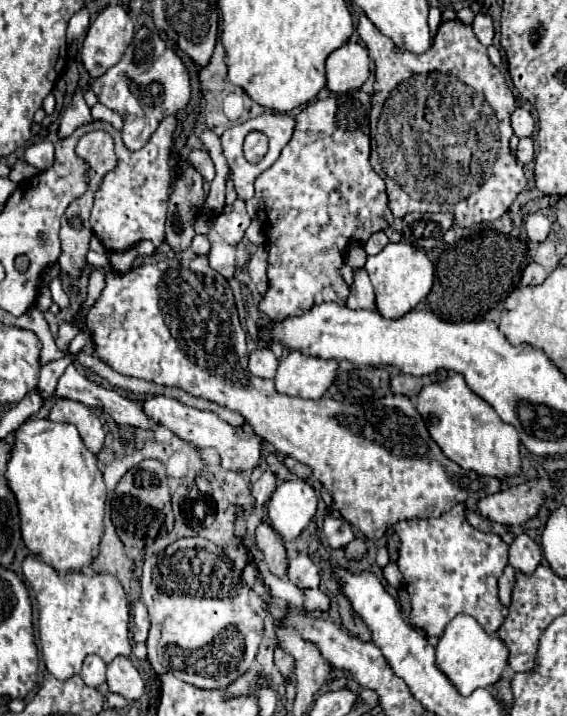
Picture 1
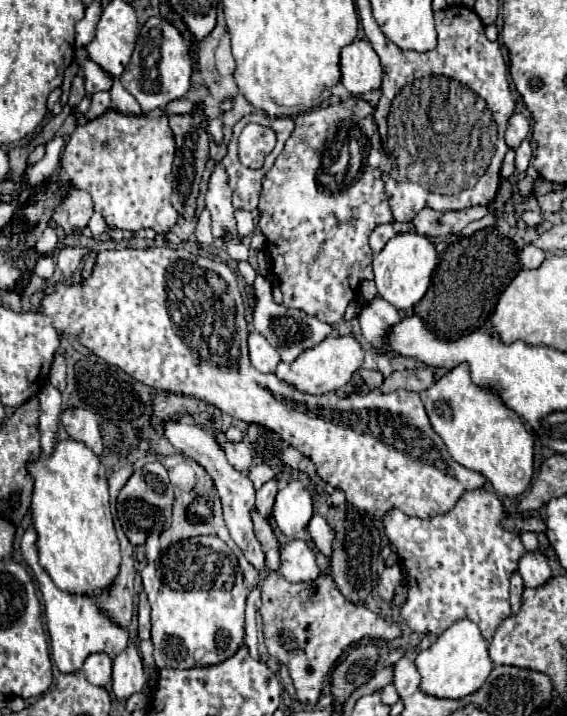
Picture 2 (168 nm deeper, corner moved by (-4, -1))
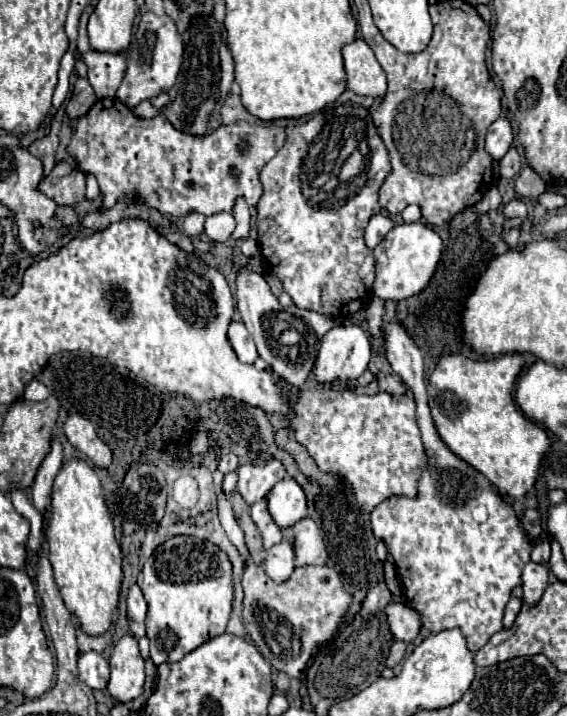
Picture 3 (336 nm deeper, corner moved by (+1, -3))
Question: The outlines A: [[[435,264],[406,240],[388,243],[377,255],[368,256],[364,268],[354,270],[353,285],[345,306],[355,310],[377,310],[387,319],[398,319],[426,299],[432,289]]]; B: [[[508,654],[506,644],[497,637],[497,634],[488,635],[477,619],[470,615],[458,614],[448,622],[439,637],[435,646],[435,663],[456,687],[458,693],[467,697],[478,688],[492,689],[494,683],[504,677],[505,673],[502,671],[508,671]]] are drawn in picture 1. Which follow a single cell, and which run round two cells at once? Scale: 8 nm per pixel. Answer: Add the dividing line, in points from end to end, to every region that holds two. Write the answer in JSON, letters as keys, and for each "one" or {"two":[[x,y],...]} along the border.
{"A":{"two":[[364,268],[373,288],[374,305],[377,309]]},"B":"one"}

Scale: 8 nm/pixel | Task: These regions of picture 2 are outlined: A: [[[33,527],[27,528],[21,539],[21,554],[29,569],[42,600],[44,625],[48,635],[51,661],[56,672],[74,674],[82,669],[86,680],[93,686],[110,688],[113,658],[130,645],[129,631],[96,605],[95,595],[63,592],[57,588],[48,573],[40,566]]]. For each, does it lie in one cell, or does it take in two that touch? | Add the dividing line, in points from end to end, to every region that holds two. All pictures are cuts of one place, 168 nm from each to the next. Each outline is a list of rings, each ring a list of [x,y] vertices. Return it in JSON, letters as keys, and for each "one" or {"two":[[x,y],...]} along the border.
{"A":{"two":[[112,659],[103,652],[94,652],[83,662],[82,668]]}}

